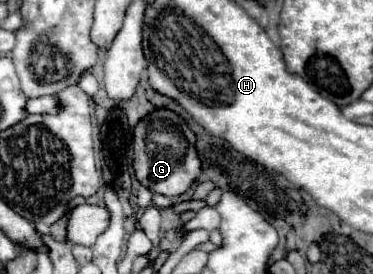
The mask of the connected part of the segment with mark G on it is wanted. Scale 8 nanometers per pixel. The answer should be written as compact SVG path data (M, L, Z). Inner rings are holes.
M159 109L145 117L133 133L135 141L135 177L153 193L167 197L183 195L201 173L201 161L195 151L195 133L169 109Z

